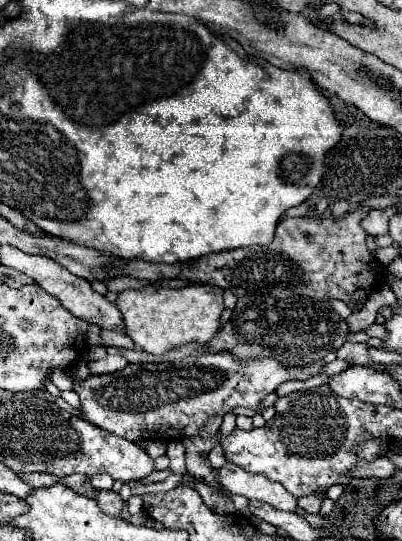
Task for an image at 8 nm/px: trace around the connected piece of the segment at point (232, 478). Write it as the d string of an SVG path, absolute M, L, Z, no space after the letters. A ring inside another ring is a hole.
M233 463L223 465L221 469L217 469L217 473L219 473L219 483L233 495L265 501L279 511L297 509L297 499L285 487L281 487L281 483L273 483L261 475L241 471Z

